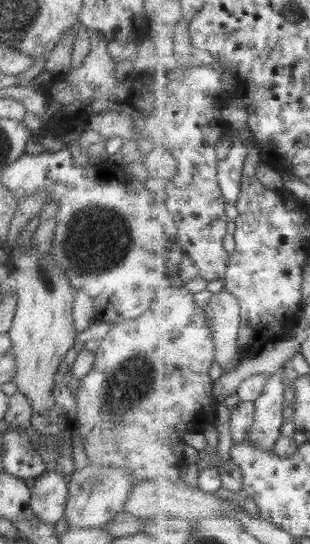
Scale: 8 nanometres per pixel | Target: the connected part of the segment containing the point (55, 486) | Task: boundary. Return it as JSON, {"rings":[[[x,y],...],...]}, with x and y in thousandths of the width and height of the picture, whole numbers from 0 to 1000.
{"rings":[[[148,868],[113,881],[97,899],[90,930],[116,954],[174,965],[203,950],[213,928],[219,877],[174,868]]]}

